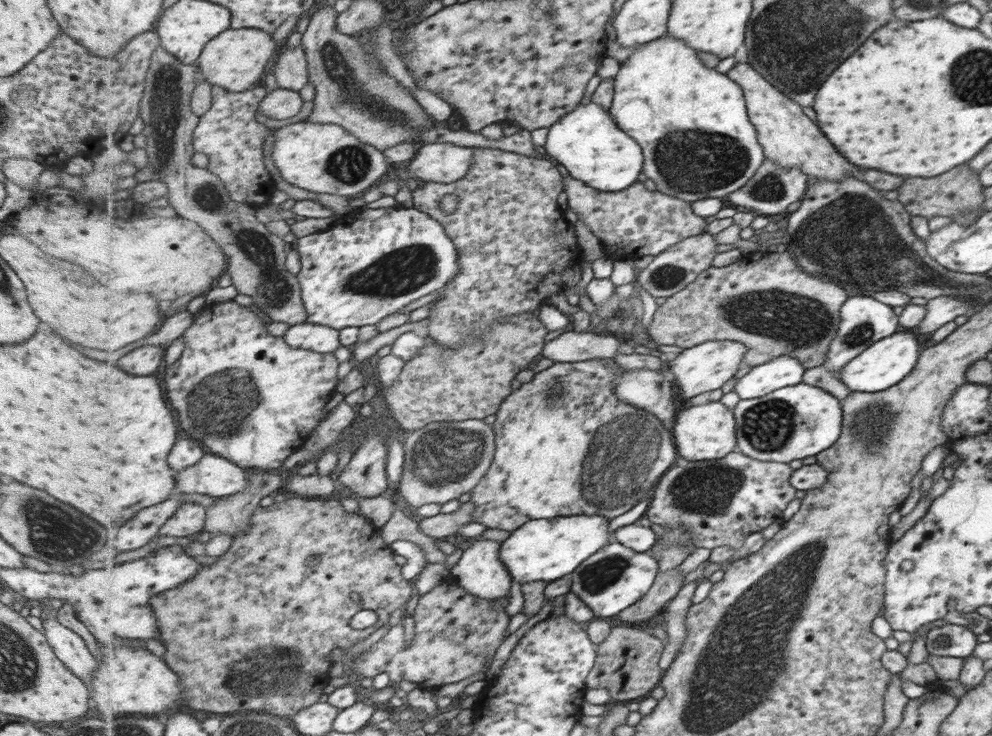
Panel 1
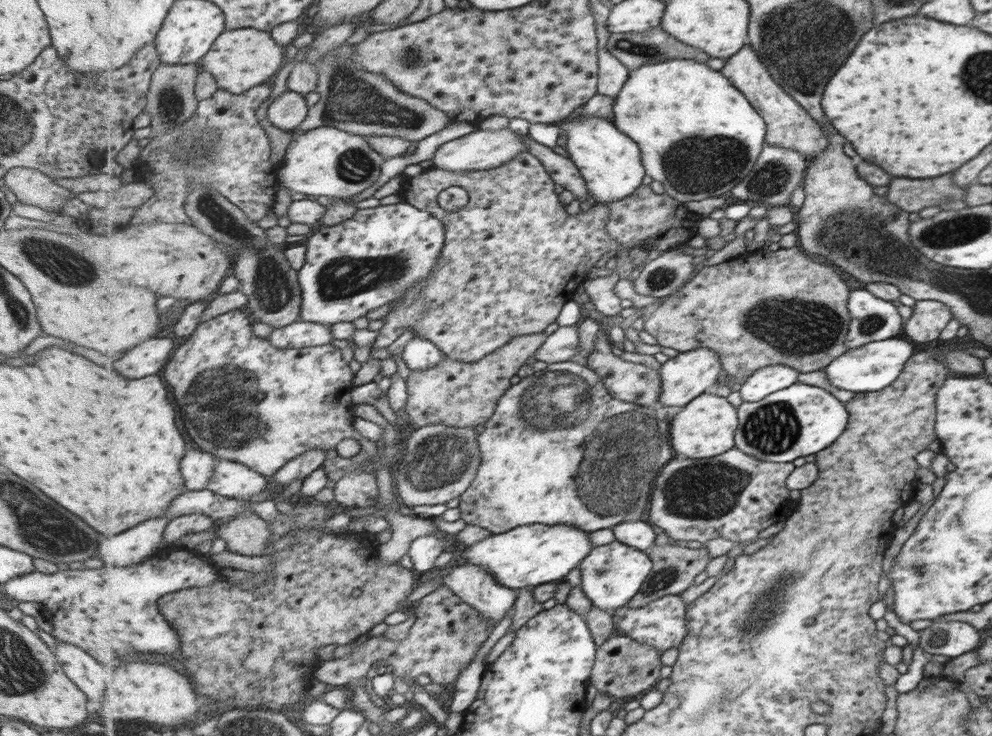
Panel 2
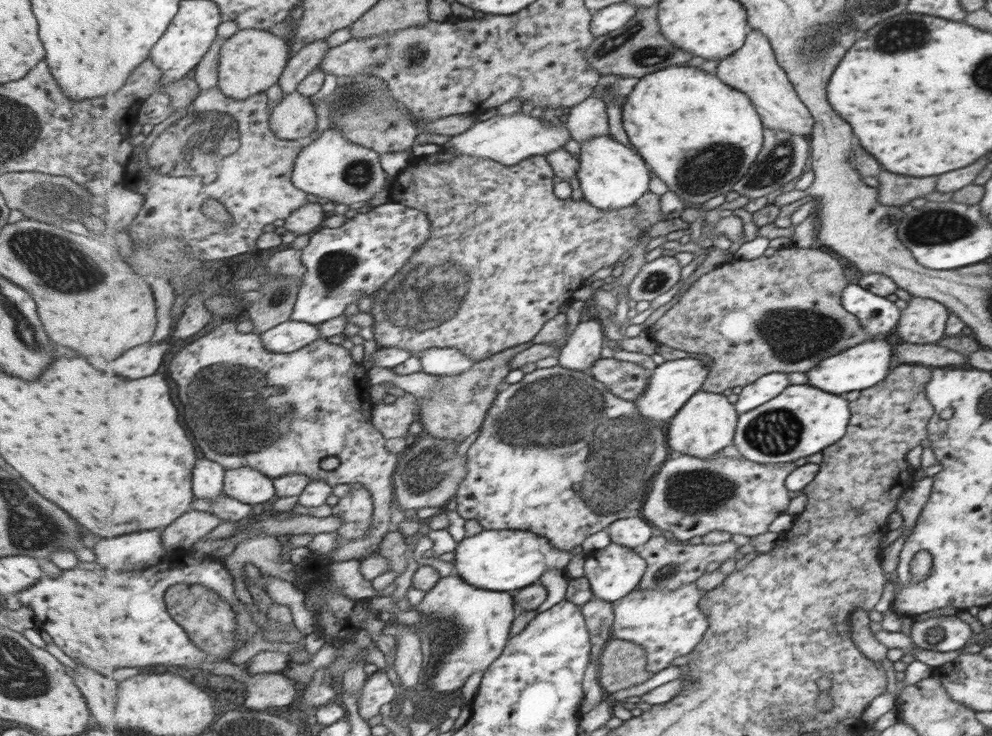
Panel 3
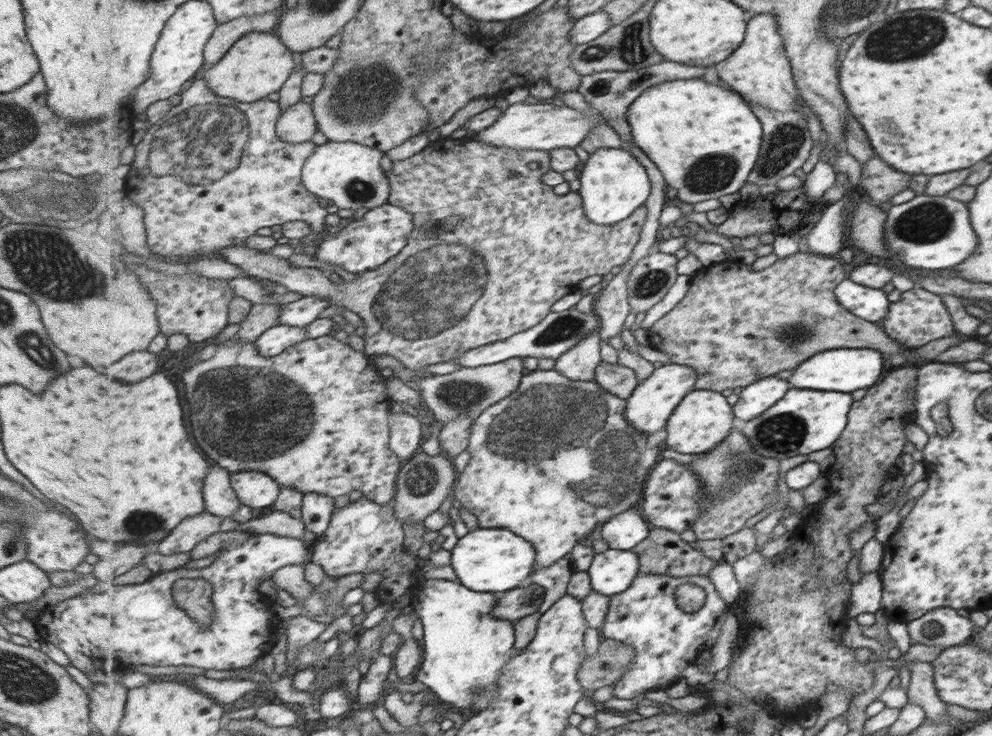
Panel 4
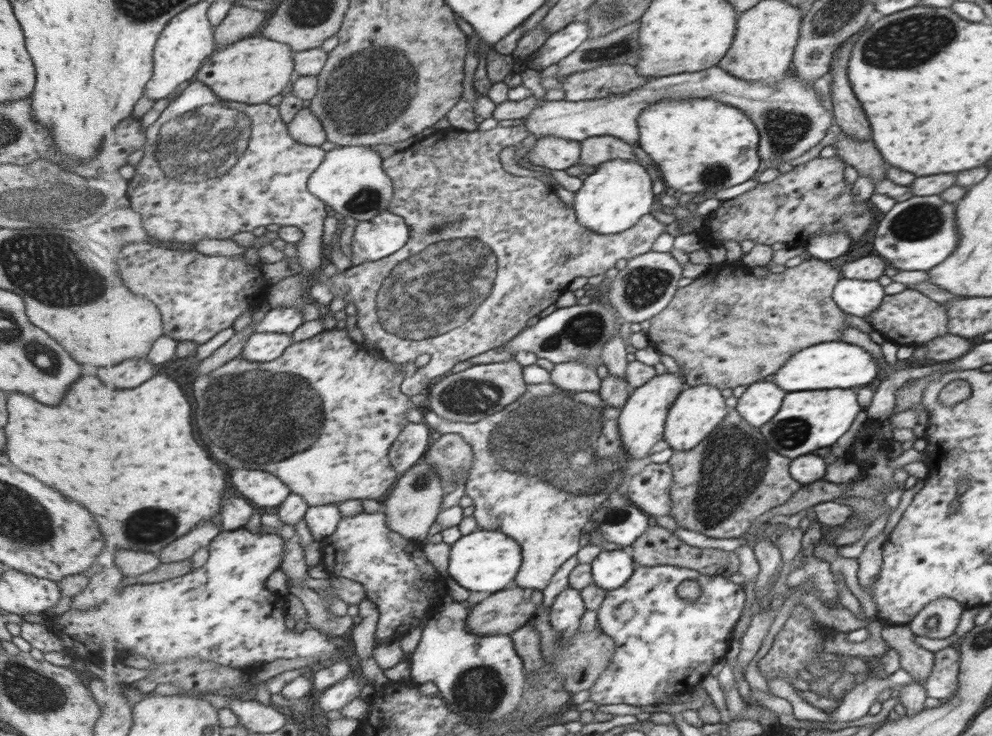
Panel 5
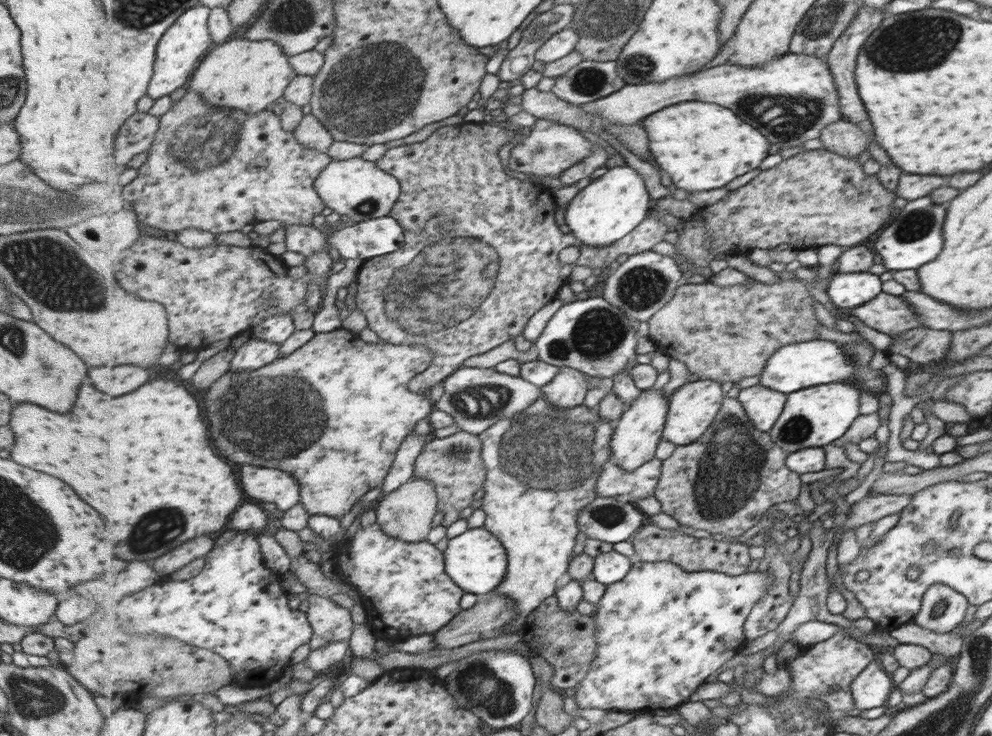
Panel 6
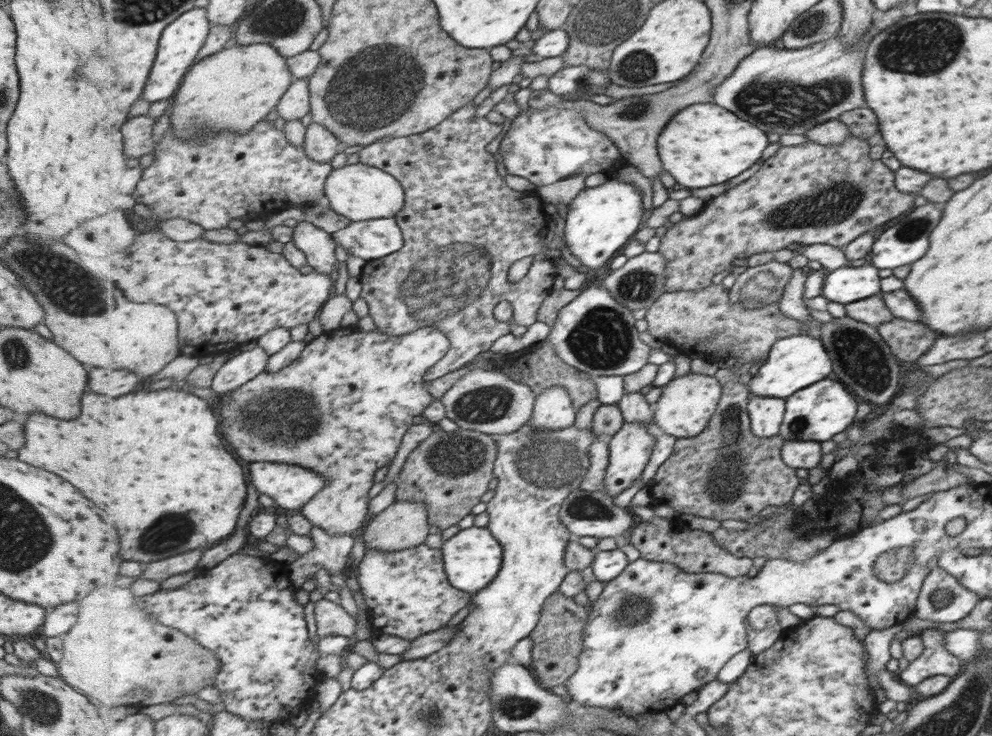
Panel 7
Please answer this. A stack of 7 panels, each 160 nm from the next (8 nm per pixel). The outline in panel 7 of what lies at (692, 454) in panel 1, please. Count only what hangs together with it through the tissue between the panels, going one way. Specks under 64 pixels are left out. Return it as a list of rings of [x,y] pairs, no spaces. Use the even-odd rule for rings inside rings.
[[[689,373],[673,378],[663,387],[663,391],[654,405],[654,420],[664,434],[681,438],[693,438],[700,435],[712,422],[712,416],[720,406],[724,388],[715,376]]]

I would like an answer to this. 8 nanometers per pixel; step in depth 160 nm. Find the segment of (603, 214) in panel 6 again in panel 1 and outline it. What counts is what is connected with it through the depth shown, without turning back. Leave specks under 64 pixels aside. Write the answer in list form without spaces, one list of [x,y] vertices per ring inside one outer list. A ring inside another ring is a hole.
[[[592,101],[585,106],[581,104],[553,124],[544,148],[547,157],[566,167],[570,176],[603,193],[632,187],[644,168],[641,145],[613,120],[608,110]]]

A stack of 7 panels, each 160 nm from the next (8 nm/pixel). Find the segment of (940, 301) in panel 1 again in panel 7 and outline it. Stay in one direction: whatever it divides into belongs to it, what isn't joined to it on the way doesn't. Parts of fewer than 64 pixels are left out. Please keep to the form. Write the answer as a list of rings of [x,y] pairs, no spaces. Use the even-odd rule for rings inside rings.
[[[879,294],[844,304],[843,308],[845,309],[845,316],[872,327],[880,326],[884,322],[894,319],[892,312],[886,307],[882,296]]]

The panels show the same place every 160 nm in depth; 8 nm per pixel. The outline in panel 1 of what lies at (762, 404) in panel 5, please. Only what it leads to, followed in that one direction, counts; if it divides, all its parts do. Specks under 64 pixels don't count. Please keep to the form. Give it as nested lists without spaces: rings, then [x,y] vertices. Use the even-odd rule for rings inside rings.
[[[789,355],[776,356],[765,364],[751,368],[746,375],[740,374],[734,386],[734,391],[743,400],[756,399],[768,395],[772,390],[803,382],[804,369],[795,357]]]

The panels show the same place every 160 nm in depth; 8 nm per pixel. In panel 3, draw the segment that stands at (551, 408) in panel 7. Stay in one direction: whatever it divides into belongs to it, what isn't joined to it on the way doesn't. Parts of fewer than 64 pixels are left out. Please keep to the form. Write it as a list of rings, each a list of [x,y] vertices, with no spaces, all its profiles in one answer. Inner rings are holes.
[[[598,317],[580,323],[557,356],[559,364],[576,371],[590,372],[601,358],[601,348],[606,344],[604,327],[603,320]]]

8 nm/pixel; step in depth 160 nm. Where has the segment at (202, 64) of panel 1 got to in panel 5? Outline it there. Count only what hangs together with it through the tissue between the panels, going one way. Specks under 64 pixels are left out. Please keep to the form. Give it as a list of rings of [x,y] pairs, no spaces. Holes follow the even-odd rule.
[[[247,38],[229,46],[218,49],[210,56],[196,75],[213,92],[225,101],[234,101],[249,105],[261,105],[270,98],[281,94],[291,82],[296,61],[294,50],[289,44],[282,44],[267,38]]]

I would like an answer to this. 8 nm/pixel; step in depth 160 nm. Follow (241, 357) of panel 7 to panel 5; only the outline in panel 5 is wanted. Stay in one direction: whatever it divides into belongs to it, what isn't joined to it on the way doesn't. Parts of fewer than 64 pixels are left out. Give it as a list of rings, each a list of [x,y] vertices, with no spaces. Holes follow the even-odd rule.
[[[255,332],[247,341],[243,356],[250,361],[271,362],[294,343],[293,335],[282,332]]]

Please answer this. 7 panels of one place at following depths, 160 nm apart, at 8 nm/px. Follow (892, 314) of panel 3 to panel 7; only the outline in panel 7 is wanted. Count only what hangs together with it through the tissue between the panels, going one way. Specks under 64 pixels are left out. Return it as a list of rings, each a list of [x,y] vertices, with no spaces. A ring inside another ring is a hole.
[[[871,264],[843,266],[826,272],[820,295],[828,301],[849,304],[880,292],[878,268]]]

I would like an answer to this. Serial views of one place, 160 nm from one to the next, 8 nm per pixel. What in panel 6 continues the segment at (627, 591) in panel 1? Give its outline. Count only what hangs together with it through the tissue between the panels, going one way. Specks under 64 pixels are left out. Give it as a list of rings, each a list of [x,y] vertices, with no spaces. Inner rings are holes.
[[[615,550],[601,553],[596,557],[594,576],[598,582],[607,586],[619,583],[632,570],[634,558],[627,558]]]

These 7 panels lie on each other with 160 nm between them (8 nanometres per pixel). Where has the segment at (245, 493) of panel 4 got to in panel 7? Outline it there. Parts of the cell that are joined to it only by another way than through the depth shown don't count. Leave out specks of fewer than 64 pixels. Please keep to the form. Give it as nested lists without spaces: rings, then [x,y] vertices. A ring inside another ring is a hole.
[[[251,464],[251,476],[253,484],[257,486],[259,493],[270,496],[276,502],[276,509],[301,510],[306,504],[315,498],[319,491],[323,491],[329,484],[329,479],[311,471],[311,468],[303,468],[293,464]]]

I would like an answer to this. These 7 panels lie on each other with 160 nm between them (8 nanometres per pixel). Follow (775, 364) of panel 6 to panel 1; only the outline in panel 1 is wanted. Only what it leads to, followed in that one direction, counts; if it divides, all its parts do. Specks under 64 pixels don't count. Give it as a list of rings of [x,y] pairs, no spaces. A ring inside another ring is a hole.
[[[902,330],[885,337],[885,340],[877,340],[867,347],[856,358],[851,359],[840,372],[841,382],[850,392],[879,392],[889,387],[897,386],[908,374],[915,369],[915,360],[919,354],[919,342],[910,330]]]

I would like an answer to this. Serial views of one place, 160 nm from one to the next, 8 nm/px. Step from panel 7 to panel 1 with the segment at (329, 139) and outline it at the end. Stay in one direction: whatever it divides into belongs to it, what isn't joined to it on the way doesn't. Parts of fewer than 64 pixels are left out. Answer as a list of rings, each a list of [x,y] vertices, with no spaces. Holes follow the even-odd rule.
[[[277,88],[266,96],[258,110],[273,120],[289,120],[301,114],[303,104],[299,91]]]

